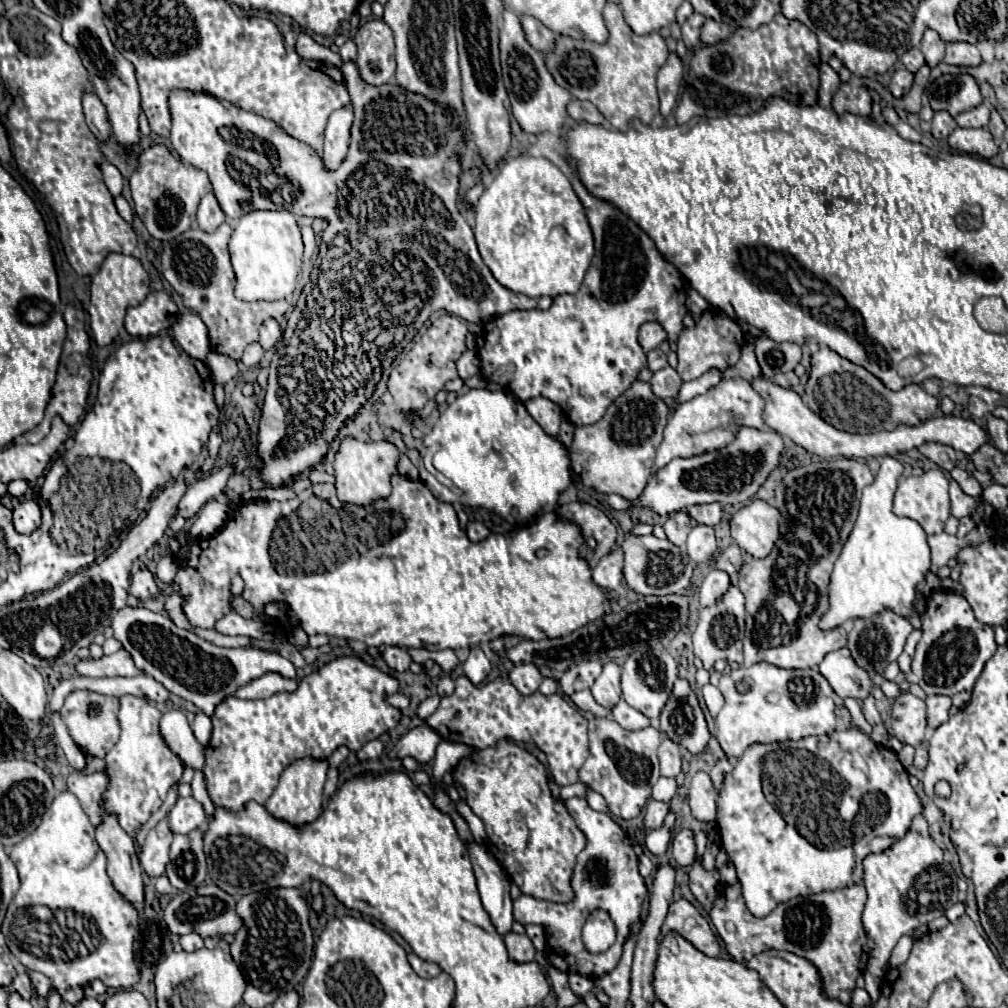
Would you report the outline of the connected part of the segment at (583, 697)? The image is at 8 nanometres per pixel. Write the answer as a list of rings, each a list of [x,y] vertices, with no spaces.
[[[580,690],[580,692],[574,692],[574,694],[570,694],[568,696],[580,710],[586,710],[586,712],[592,712],[594,716],[610,716],[610,712],[606,710],[606,708],[602,708],[602,706],[598,706],[596,702],[594,702],[594,698],[592,698],[592,692],[590,690]]]

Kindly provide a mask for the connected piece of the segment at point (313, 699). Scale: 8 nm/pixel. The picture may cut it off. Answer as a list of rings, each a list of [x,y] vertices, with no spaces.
[[[352,654],[352,656],[338,656],[338,658],[330,660],[330,662],[326,662],[322,668],[310,672],[308,676],[304,676],[304,678],[300,680],[300,684],[298,684],[298,688],[296,688],[294,692],[280,692],[280,694],[274,694],[274,696],[270,696],[270,698],[266,698],[266,700],[240,700],[240,698],[234,698],[234,696],[226,698],[224,702],[218,704],[218,708],[216,708],[216,712],[214,712],[214,716],[212,716],[214,730],[212,730],[210,744],[208,744],[208,748],[206,748],[206,766],[204,766],[206,784],[208,784],[208,792],[210,792],[210,798],[212,798],[214,806],[226,806],[226,808],[230,808],[230,810],[240,810],[248,800],[256,800],[258,804],[264,806],[266,800],[272,796],[274,788],[278,786],[278,778],[280,778],[280,774],[284,772],[284,768],[288,768],[288,766],[290,766],[292,762],[296,762],[298,758],[326,760],[326,758],[330,758],[332,752],[334,752],[336,748],[340,748],[340,746],[348,746],[350,750],[356,752],[356,750],[360,750],[366,742],[378,740],[382,734],[386,734],[388,730],[396,728],[396,726],[400,724],[400,720],[402,720],[402,712],[386,702],[388,696],[390,696],[390,694],[396,694],[396,692],[400,692],[400,680],[398,680],[398,678],[394,678],[394,676],[388,674],[388,672],[382,672],[382,670],[376,668],[374,664],[368,664],[368,662],[364,662],[360,656]]]

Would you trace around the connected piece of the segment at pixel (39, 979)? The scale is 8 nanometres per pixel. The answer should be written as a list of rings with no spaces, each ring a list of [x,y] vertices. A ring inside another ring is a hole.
[[[26,970],[26,974],[30,976],[30,980],[32,980],[32,984],[34,984],[34,988],[36,988],[36,992],[40,996],[46,996],[52,990],[52,984],[50,984],[50,980],[44,974],[34,972],[34,970]]]

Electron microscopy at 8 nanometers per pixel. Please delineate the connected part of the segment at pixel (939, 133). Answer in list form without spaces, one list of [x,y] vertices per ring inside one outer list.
[[[934,112],[934,118],[932,118],[932,136],[938,138],[938,140],[944,140],[948,138],[948,134],[956,128],[956,120],[948,114],[948,112]]]

